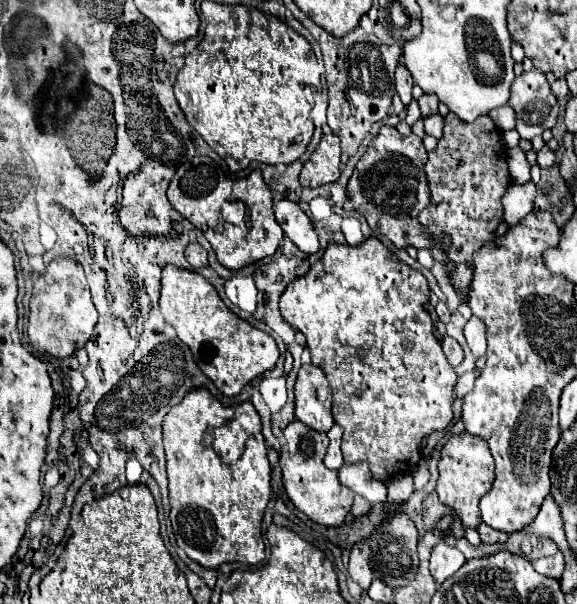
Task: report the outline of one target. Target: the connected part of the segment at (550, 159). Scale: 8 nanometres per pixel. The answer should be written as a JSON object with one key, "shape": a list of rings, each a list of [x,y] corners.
{"shape":[[[543,146],[539,152],[537,152],[537,164],[541,168],[549,168],[555,164],[555,152],[551,152],[547,146]]]}

